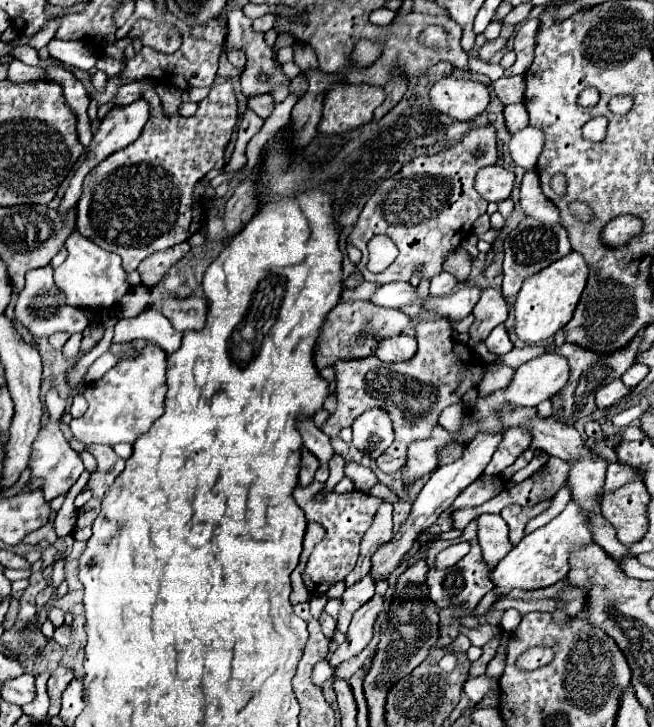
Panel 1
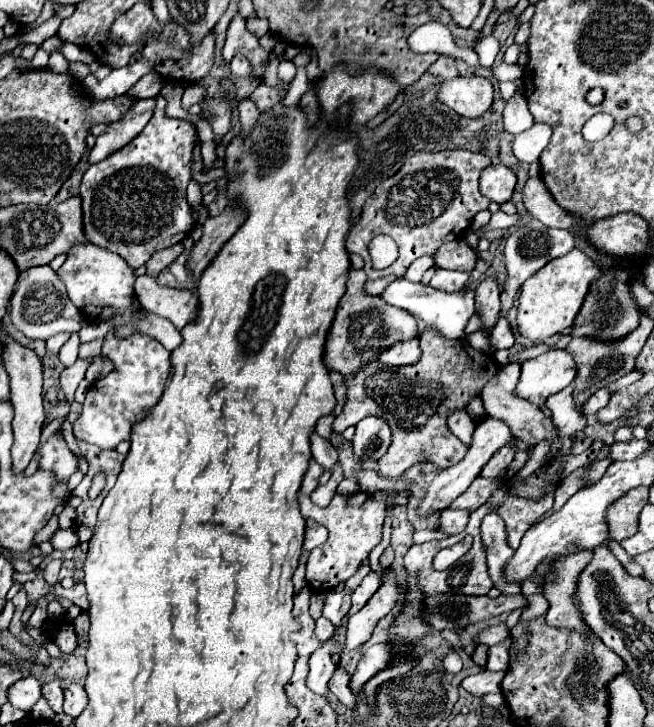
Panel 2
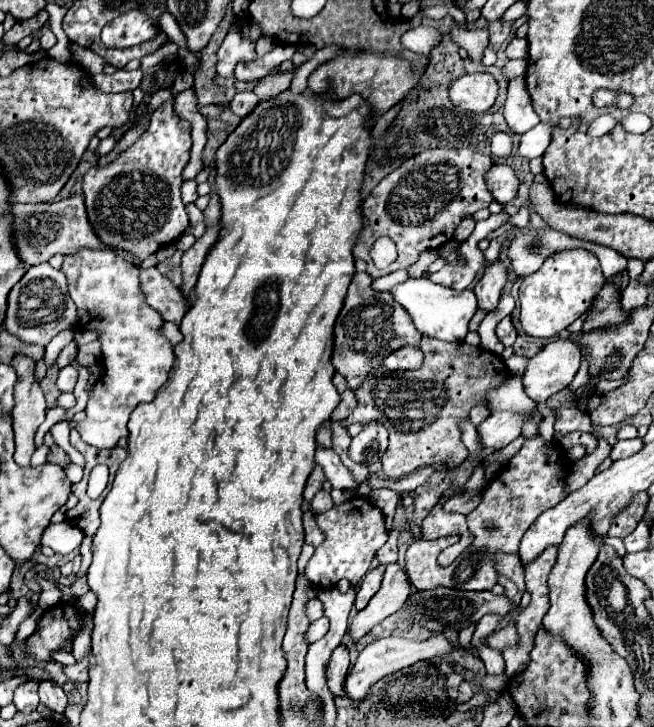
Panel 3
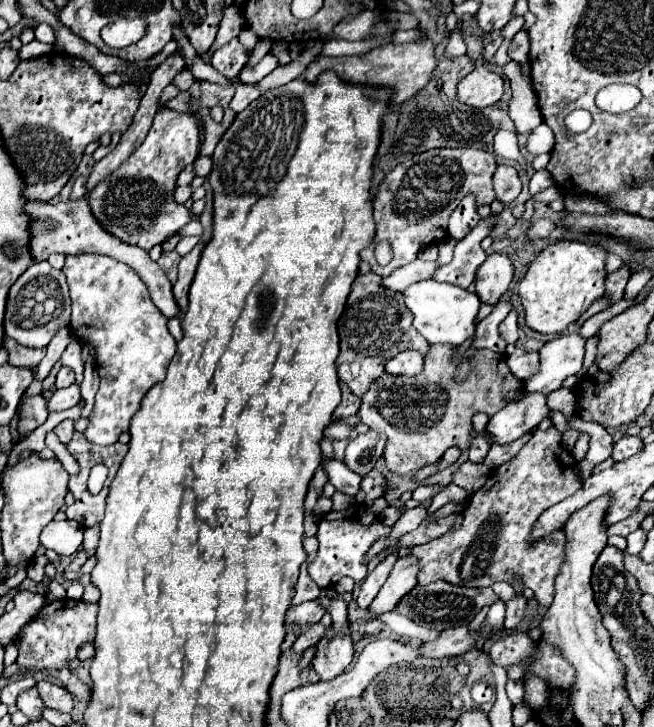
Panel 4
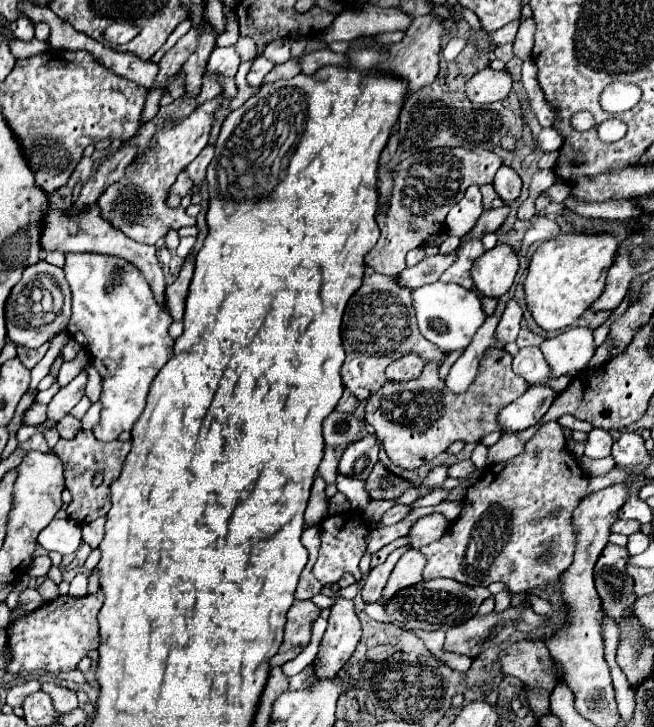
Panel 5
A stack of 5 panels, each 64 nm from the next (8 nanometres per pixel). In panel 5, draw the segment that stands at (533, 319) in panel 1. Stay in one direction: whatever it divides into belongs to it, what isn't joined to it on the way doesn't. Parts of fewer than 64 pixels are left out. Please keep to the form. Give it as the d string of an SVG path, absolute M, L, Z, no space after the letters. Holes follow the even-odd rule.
M568 232L540 244L530 260L528 278L524 282L526 304L536 324L548 332L570 326L586 308L598 300L606 286L606 272L614 262L618 242L614 234Z

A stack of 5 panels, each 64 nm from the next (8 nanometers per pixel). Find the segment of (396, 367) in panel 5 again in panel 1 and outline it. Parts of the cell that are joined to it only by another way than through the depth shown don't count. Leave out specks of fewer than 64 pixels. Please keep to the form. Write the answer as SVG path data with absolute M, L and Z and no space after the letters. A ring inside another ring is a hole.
M408 334L382 340L376 350L376 356L382 362L404 362L410 360L414 354L416 354L416 338Z

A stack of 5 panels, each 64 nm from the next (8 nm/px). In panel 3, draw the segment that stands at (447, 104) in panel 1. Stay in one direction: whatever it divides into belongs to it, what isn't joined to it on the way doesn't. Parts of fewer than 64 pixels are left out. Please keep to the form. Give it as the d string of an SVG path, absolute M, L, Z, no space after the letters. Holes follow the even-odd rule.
M488 72L466 74L454 80L450 88L450 100L468 112L486 112L498 96L498 82Z

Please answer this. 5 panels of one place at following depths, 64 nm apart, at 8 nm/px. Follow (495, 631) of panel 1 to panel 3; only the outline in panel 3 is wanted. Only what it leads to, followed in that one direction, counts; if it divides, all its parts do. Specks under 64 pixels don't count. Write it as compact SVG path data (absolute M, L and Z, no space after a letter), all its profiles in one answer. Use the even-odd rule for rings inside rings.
M508 624L500 630L496 630L490 638L486 638L486 644L498 652L504 652L506 648L512 648L514 644L518 644L518 632L514 624Z

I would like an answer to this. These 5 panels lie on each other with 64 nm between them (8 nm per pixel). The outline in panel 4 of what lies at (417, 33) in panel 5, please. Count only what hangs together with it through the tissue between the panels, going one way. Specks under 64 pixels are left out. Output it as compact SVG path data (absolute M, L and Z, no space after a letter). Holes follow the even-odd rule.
M418 26L418 32L420 32L418 40L412 40L412 42L406 42L406 44L384 44L380 48L370 50L364 56L342 56L342 58L316 56L308 64L308 68L304 72L304 78L314 82L320 72L334 70L344 80L352 80L352 82L360 82L360 84L368 84L368 86L396 88L396 96L392 98L392 104L400 104L400 102L412 98L420 88L424 88L428 84L428 80L432 78L432 72L436 68L434 42L424 34L424 30L420 26Z

